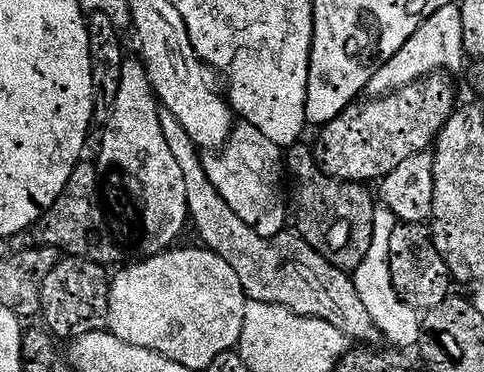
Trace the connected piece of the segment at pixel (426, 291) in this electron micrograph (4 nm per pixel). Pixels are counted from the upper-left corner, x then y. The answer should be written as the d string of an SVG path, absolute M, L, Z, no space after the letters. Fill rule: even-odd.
M399 223L387 246L390 249L391 279L401 300L413 309L424 313L448 299L453 278L442 255L434 247L432 230L422 223Z

